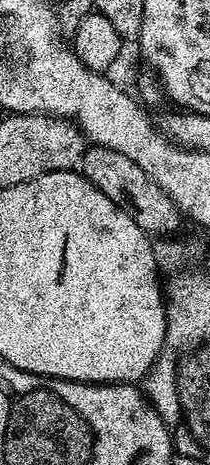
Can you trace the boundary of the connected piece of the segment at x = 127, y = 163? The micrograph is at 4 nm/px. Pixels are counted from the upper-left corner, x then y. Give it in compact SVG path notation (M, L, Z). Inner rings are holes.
M86 146L79 171L87 181L91 181L91 185L95 185L95 189L99 189L99 193L111 197L111 201L115 201L115 205L127 212L139 229L150 236L161 237L157 235L164 231L177 231L183 224L183 216L175 201L171 201L171 197L167 197L167 193L163 193L163 189L159 189L159 185L155 185L155 181L151 181L151 177L147 177L147 173L143 173L143 169L139 169L139 165L125 154L106 147Z

